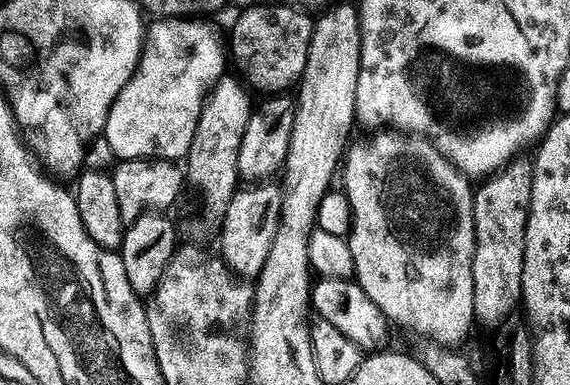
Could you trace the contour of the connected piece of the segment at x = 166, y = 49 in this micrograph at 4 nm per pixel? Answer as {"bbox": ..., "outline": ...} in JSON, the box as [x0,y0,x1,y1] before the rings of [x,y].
{"bbox":[103,16,227,160],"outline":[[[186,16],[184,18],[157,18],[154,21],[154,26],[148,27],[147,33],[143,39],[141,47],[141,58],[137,62],[135,72],[131,76],[131,80],[127,80],[125,87],[119,92],[119,96],[111,104],[111,112],[105,121],[105,129],[103,135],[111,148],[114,150],[114,156],[117,160],[124,160],[127,158],[168,158],[170,160],[181,160],[188,155],[191,148],[191,140],[195,136],[195,128],[199,124],[199,116],[201,109],[209,96],[210,90],[216,85],[217,81],[226,73],[225,58],[227,62],[227,42],[221,34],[212,26],[212,21],[202,20],[197,16]]]}

